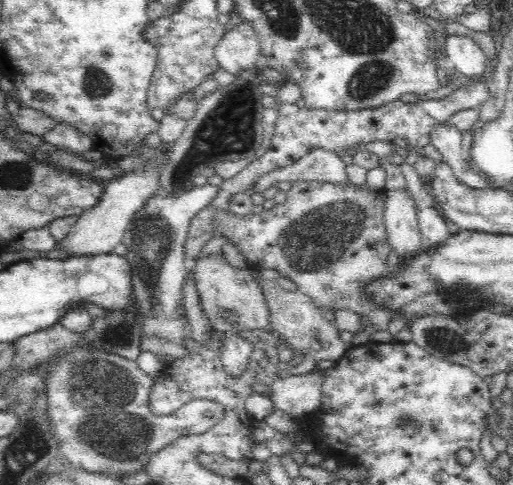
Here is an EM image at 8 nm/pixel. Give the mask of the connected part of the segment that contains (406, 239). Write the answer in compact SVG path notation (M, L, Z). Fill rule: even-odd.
M385 189L383 221L388 233L390 249L399 259L413 257L420 252L421 234L417 221L417 208L412 195L406 189L391 191Z

